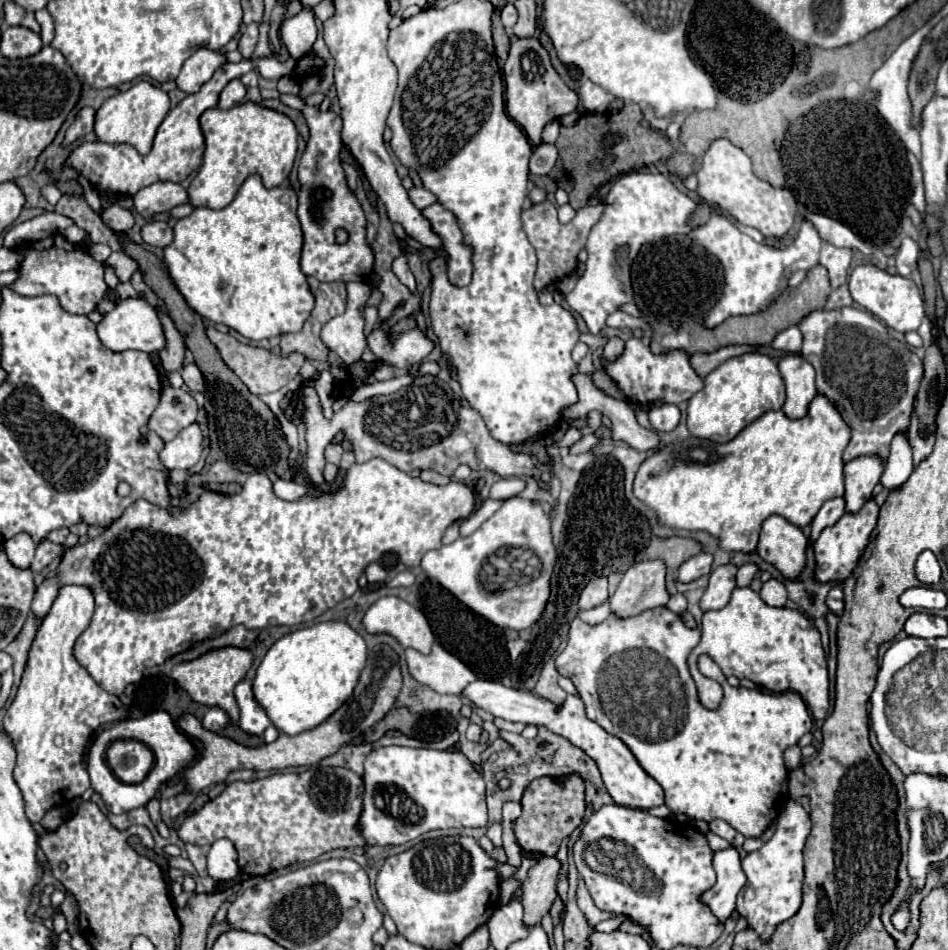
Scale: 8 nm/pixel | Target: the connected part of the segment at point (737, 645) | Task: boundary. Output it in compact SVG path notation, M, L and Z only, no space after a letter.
M735 588L731 602L723 610L703 614L701 642L693 648L687 660L691 676L701 654L711 656L725 676L749 678L777 694L797 692L817 720L827 714L827 662L821 636L815 624L799 610L767 606L751 588Z

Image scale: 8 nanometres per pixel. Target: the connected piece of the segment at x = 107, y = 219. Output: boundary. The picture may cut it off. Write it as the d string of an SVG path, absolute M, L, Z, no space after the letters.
M113 204L113 206L101 210L101 222L107 228L111 228L113 232L127 232L129 228L133 228L135 218L127 208L123 208L119 204Z

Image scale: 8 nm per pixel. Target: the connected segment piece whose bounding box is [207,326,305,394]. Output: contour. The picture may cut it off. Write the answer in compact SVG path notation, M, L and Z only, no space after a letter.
M207 328L207 336L209 340L215 344L215 348L219 350L223 362L241 378L241 382L253 392L253 394L267 394L267 392L275 392L281 386L285 386L289 380L293 380L301 368L301 364L305 362L305 358L301 354L291 354L289 358L271 354L269 350L263 348L255 348L255 346L245 346L239 344L235 338L231 338L229 334L221 334L215 328Z

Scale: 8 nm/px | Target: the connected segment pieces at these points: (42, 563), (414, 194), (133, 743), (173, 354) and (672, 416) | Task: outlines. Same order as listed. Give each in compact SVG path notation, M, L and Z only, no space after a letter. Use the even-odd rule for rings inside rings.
M43 540L41 544L37 544L37 552L35 552L35 558L31 562L31 568L35 572L39 572L39 570L55 564L61 558L61 554L63 554L63 546L61 544L53 544L49 540Z
M413 188L413 190L409 190L409 198L411 198L411 202L419 210L425 210L427 206L431 206L431 204L437 202L437 196L433 196L433 192L429 192L425 188Z
M117 740L107 748L107 764L117 772L121 782L137 784L141 782L151 766L153 766L153 752L136 740ZM117 754L119 754L119 772L117 772Z
M159 314L159 316L161 316L163 330L165 330L165 338L167 338L165 350L159 352L159 356L161 356L161 366L163 366L167 372L181 370L181 366L183 366L183 356L185 356L183 336L177 332L177 328L173 326L173 322L171 322L171 318L169 318L167 314Z
M661 404L659 408L651 408L649 420L657 432L671 432L677 428L681 412L673 404Z

